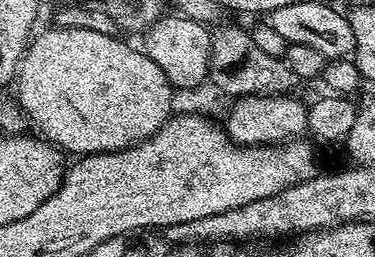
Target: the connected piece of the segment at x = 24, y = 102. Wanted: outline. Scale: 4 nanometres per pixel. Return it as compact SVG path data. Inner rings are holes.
M52 26L50 30L45 32L44 35L36 34L32 38L27 54L23 56L23 61L20 63L17 72L17 84L19 83L17 102L24 116L29 120L30 126L32 123L36 127L34 130L48 143L55 144L64 153L72 151L72 156L75 157L123 151L126 147L132 147L134 143L141 143L153 133L157 133L157 129L161 129L161 125L171 118L173 114L173 108L171 108L173 88L171 83L165 77L165 73L161 73L161 69L157 69L157 65L153 65L153 61L149 61L149 57L144 55L138 46L130 47L129 44L122 43L119 37L115 35L93 33L93 29L65 29L64 27Z

